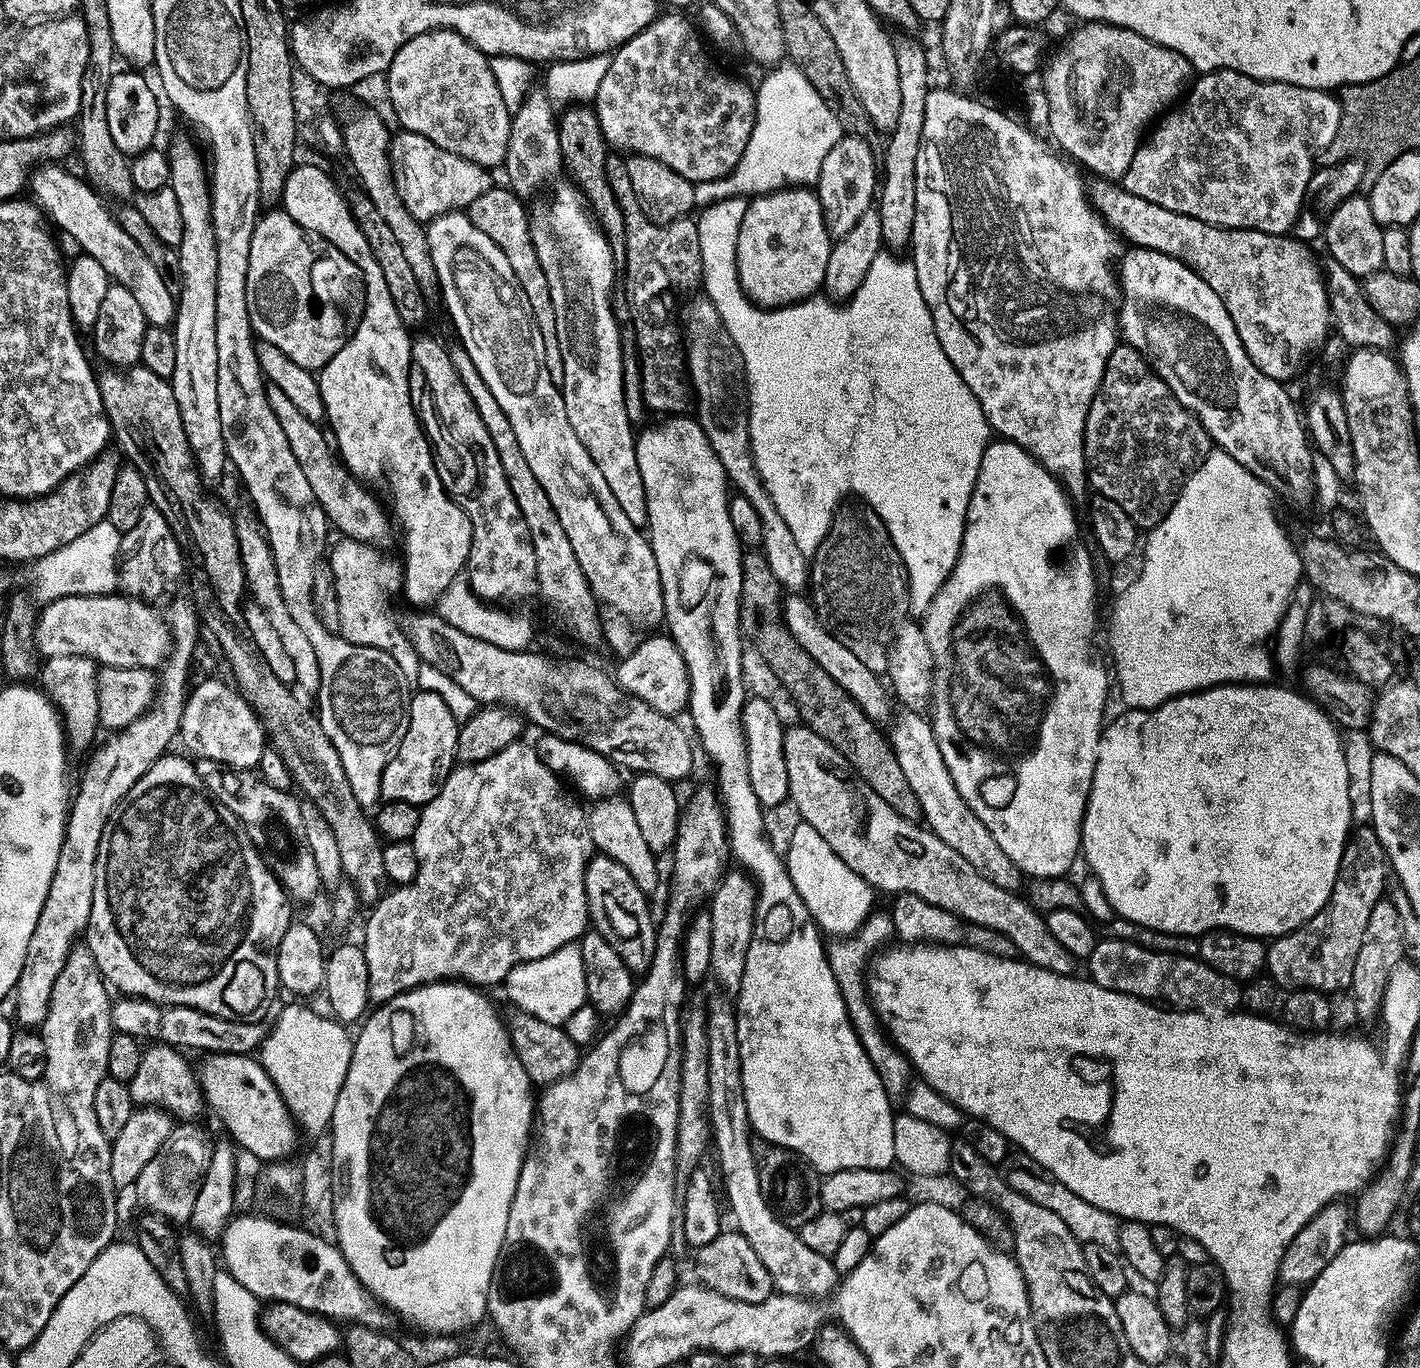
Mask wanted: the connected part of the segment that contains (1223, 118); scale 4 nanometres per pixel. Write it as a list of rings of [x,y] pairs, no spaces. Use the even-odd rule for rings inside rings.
[[[1225,68],[1217,72],[1205,72],[1193,79],[1186,95],[1175,107],[1159,117],[1158,123],[1151,129],[1151,132],[1153,131],[1152,137],[1150,137],[1150,132],[1147,139],[1141,143],[1140,149],[1134,154],[1126,174],[1122,178],[1122,186],[1130,194],[1134,194],[1138,198],[1146,198],[1146,202],[1154,202],[1166,210],[1174,210],[1178,214],[1198,218],[1202,222],[1213,224],[1219,228],[1249,228],[1250,230],[1262,230],[1271,236],[1282,236],[1293,231],[1291,228],[1295,226],[1296,219],[1299,218],[1300,211],[1304,208],[1304,199],[1308,196],[1308,183],[1312,180],[1312,167],[1314,169],[1317,167],[1320,153],[1330,146],[1330,142],[1338,130],[1339,121],[1339,99],[1331,91],[1323,88],[1303,88],[1302,86],[1283,84],[1282,82],[1255,80],[1246,74],[1226,70]],[[1172,175],[1200,177],[1196,180],[1196,189],[1193,192],[1168,192],[1176,184],[1176,180]]]

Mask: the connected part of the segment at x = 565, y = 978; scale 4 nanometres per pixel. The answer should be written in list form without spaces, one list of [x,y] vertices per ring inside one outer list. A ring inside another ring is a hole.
[[[579,943],[566,944],[546,957],[515,965],[503,980],[502,990],[508,995],[510,1003],[517,1004],[514,1006],[519,1011],[542,1022],[567,1025],[570,1014],[586,1003],[586,978],[583,976]]]

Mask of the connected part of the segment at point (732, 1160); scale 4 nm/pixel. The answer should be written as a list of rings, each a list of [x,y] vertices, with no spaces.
[[[709,1080],[706,1082],[707,1119],[711,1131],[711,1143],[716,1146],[716,1160],[720,1163],[720,1176],[724,1179],[724,1192],[728,1195],[728,1208],[736,1219],[735,1227],[754,1246],[754,1254],[766,1266],[777,1293],[786,1296],[811,1297],[811,1292],[835,1293],[838,1275],[833,1261],[827,1256],[810,1250],[802,1242],[799,1231],[785,1224],[772,1210],[760,1185],[756,1159],[752,1149],[754,1133],[746,1110],[745,1087],[738,1080]]]

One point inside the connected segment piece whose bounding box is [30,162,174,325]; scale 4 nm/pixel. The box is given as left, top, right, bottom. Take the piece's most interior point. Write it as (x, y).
(74, 205)

